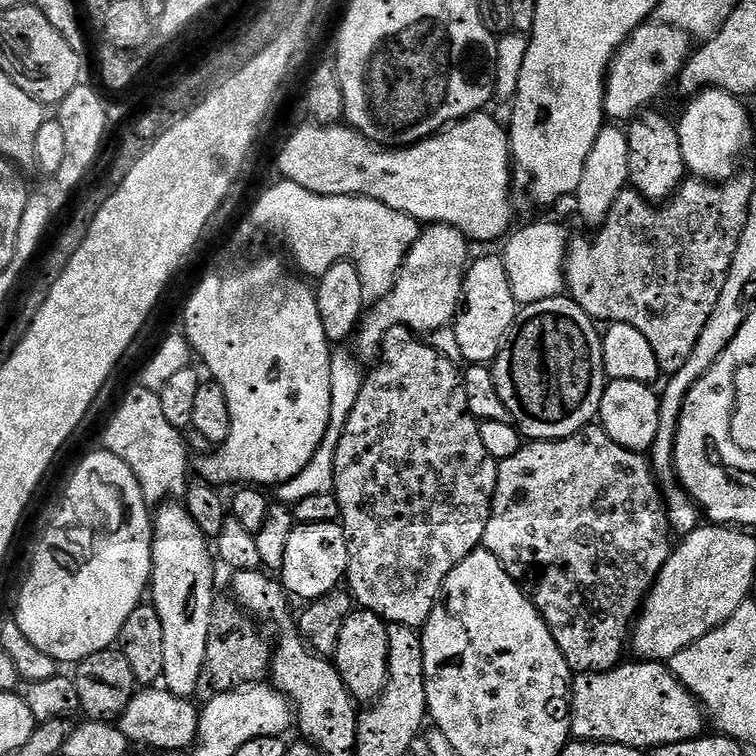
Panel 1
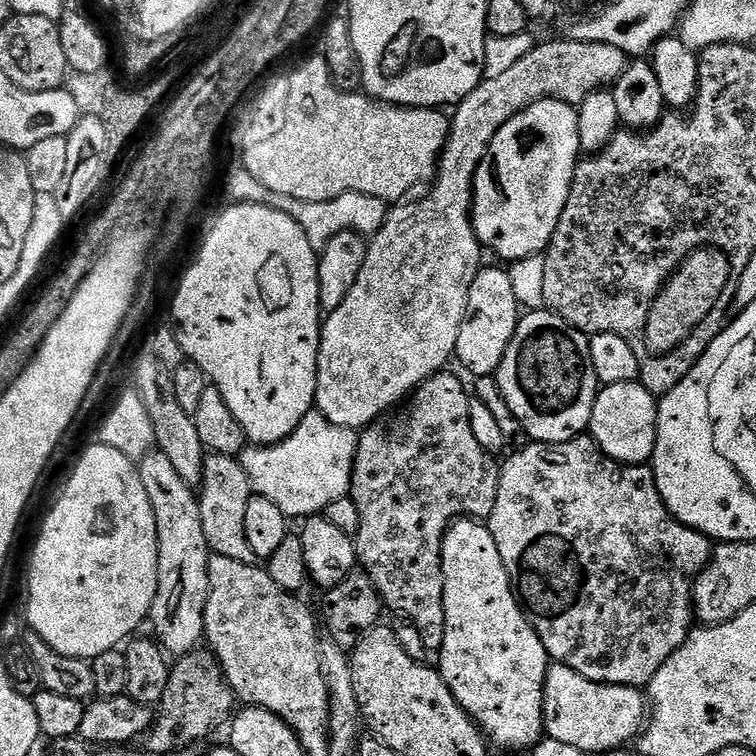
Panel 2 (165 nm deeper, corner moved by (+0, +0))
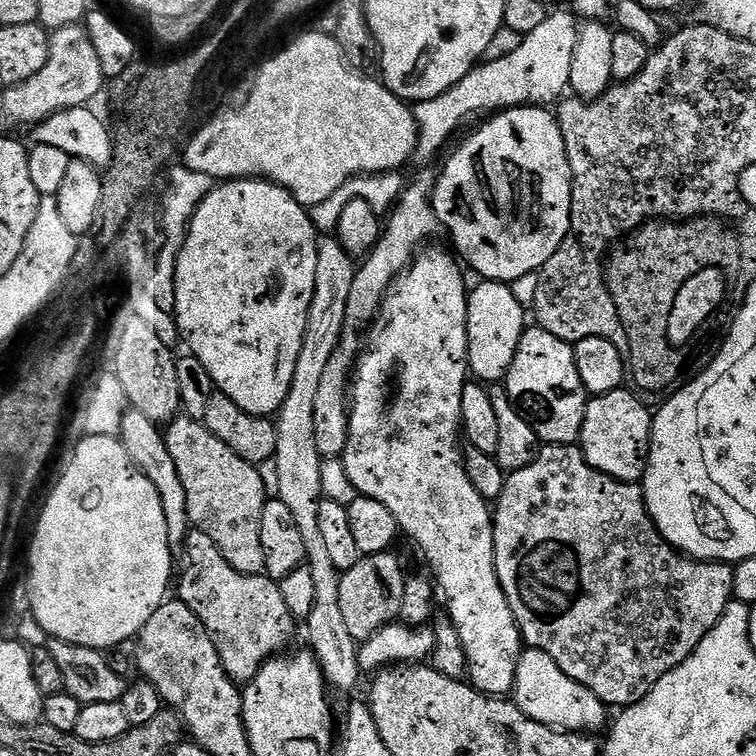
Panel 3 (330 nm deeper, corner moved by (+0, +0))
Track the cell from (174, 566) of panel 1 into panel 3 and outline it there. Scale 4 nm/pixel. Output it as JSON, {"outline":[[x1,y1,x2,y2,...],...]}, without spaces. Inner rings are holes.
{"outline":[[129,410,122,418,122,426,118,437,124,444,126,454,154,482,154,490,162,498,162,514,166,514,166,526,168,527,168,541,173,549,183,549,184,540,190,531,188,523,188,511,186,510,186,490,182,490,182,478,178,478,178,466,174,466,174,458,170,458,170,450,164,441,164,432,161,425,150,422,146,414]]}

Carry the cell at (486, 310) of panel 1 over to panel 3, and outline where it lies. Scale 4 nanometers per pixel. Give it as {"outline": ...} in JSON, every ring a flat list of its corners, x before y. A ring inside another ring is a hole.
{"outline":[[485,279,479,283,468,294,468,371,477,381,492,386,507,377,514,362,518,342,526,327,526,308,514,298,507,283]]}

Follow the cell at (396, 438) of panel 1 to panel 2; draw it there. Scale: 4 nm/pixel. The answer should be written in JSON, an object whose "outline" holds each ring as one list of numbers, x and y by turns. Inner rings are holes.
{"outline":[[452,370,435,372,425,384,420,385,410,397,407,405,408,412,404,412,392,425,387,428,384,422,369,424,359,433,360,441,354,458,354,470,352,471,351,498,354,506,358,506,358,518,360,525,355,534,356,559,359,567,374,582,381,601,392,612,397,612,400,618,416,627,418,634,422,634,422,642,429,654,439,653,442,646,442,638,446,634,446,606,444,605,444,575,442,574,442,546,448,527,455,524,461,518,471,518,481,522,487,521,488,515,494,510,494,502,498,498,498,482,500,481,500,464,497,457,486,451,474,438,474,430,470,426,470,406,473,397,464,389,464,384,452,373]]}

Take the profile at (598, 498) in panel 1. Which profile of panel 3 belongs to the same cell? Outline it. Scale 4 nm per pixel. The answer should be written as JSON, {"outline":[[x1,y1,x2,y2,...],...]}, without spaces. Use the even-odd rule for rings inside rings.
{"outline":[[550,444,541,447,537,451,534,462,530,462,530,466,522,466,522,470,507,473,504,481,504,489,502,494,494,502,494,515,492,518,492,529,494,530,494,558,496,559,496,573,498,574,498,582,502,586,502,590,506,594,506,598,510,602,510,610,514,614,516,624,520,628,520,635,523,643,528,648,537,648,546,654,550,654,550,658,554,658,554,662,558,662,558,666,570,678,574,678,574,682,582,682,582,686,586,686,586,690,590,690,601,700,606,706,617,704,617,709,623,710,630,704,636,704,642,698,646,698,646,694,650,694,650,690,654,690,654,686,658,686,658,682,662,678,666,678,666,674,670,674,670,670,674,670,682,662,686,662,686,658,690,658,690,654,694,654,694,650,698,646,698,642,702,642,702,638,706,638,706,634,710,634,710,630,714,630,714,626,720,619,724,617,724,611,728,605,733,603,734,593,736,590,736,573,733,565,721,564,711,560,694,560,691,556,685,556,676,551,671,544,667,544,657,530,656,524,652,521,652,516,648,513,648,503,644,501,644,489,639,483,628,484,625,480,615,480,606,474,597,472,595,468,591,468,586,462,584,451,576,444]]}

